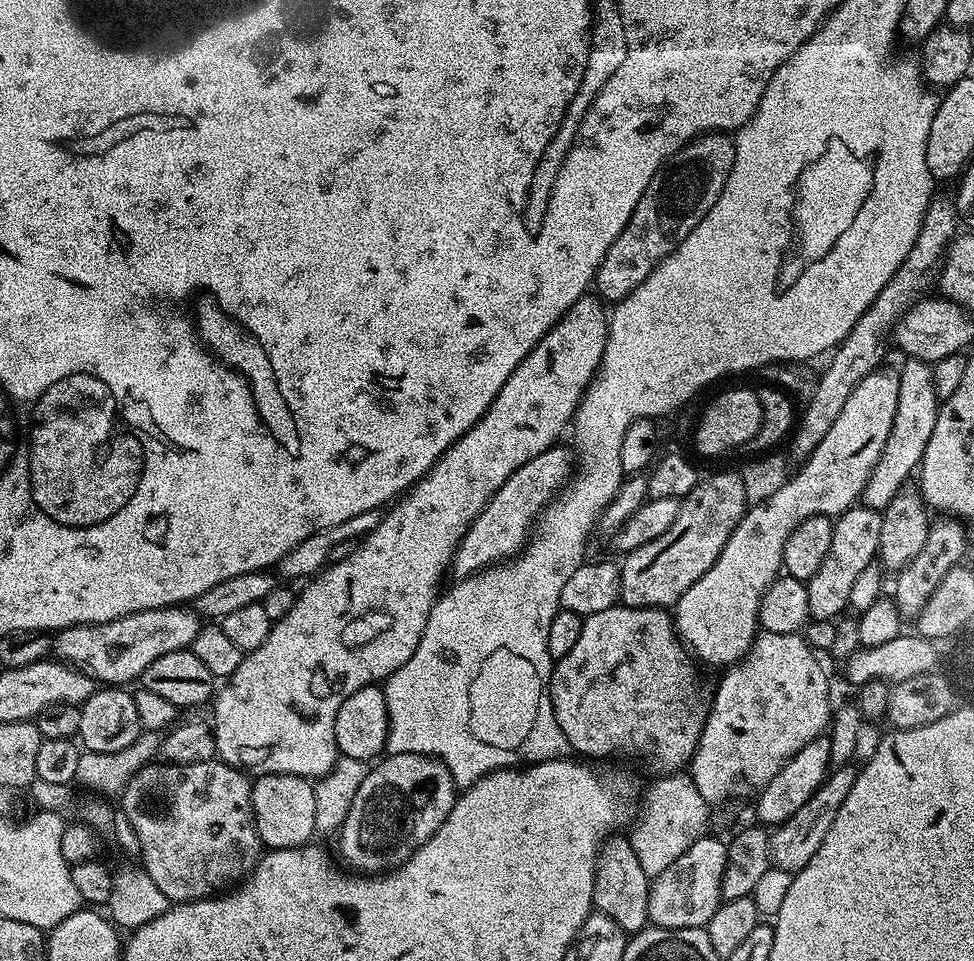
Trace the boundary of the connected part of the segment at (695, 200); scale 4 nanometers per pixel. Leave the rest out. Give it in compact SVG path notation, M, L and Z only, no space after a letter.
M713 130L683 144L664 161L654 178L650 178L650 186L646 186L642 198L638 198L630 222L626 222L622 234L614 238L614 246L606 250L606 258L602 258L598 266L594 292L601 301L625 300L683 242L686 234L706 218L710 206L718 202L718 194L722 194L726 186L735 153L733 137Z

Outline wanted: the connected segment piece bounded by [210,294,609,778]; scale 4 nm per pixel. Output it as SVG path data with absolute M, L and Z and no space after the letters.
M585 294L582 298L578 298L578 302L574 302L574 306L570 306L570 310L566 310L563 318L540 339L538 346L534 346L534 350L530 350L530 354L526 354L526 358L522 358L522 362L514 370L514 374L510 374L510 378L506 378L506 386L502 386L502 390L498 390L498 394L492 397L486 414L482 414L482 418L478 418L478 422L474 422L474 426L470 430L466 430L466 434L462 434L462 438L458 438L440 455L435 466L381 515L378 526L374 526L374 530L357 543L354 552L348 558L343 558L342 562L328 564L323 571L311 577L301 587L305 587L304 589L299 589L298 595L290 607L290 612L281 620L273 623L266 642L262 642L262 646L258 646L258 650L247 653L244 661L238 666L238 670L234 670L234 674L227 676L215 693L214 703L216 702L216 705L212 708L210 723L212 734L216 739L216 756L223 763L252 778L266 774L294 774L295 776L319 778L334 768L338 759L338 749L334 738L334 722L342 702L346 702L346 698L350 698L350 694L354 694L358 690L379 685L387 680L390 674L394 674L394 670L398 670L398 666L410 662L410 654L414 654L414 650L418 650L422 630L426 630L426 618L430 618L430 610L436 604L437 596L441 595L440 583L444 580L444 571L446 573L449 571L452 555L462 542L466 530L474 522L474 518L478 518L478 514L482 514L486 502L490 502L490 498L494 498L494 494L502 486L502 482L506 482L506 478L510 478L510 474L514 474L514 470L518 470L518 466L526 466L526 462L530 462L530 458L538 458L538 454L542 454L547 448L553 447L559 441L556 439L563 432L565 435L566 429L571 425L580 399L584 397L584 392L592 383L596 369L600 367L602 354L606 350L609 313L606 308L604 312L603 307L605 308L605 305L595 295Z

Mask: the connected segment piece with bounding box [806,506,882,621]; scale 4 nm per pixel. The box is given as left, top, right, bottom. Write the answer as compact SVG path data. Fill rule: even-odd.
M853 506L835 517L826 558L822 558L822 566L818 566L818 574L814 574L806 582L808 615L812 620L835 621L843 613L840 611L848 608L850 589L858 579L858 574L862 574L862 570L866 570L866 566L870 566L877 559L878 534L881 530L880 512L874 508Z

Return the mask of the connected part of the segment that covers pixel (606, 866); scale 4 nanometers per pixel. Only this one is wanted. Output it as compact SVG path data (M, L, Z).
M613 834L600 846L600 857L596 863L594 878L595 911L606 914L606 918L614 918L625 934L644 931L648 919L648 890L650 878L642 870L638 857L634 854L629 837L624 834Z

